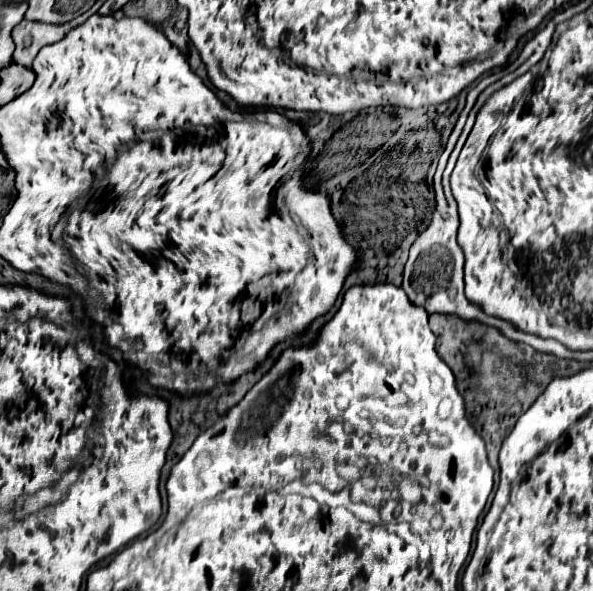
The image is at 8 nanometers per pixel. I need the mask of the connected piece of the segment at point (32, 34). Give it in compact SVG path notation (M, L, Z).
M24 19L12 31L12 39L14 39L14 45L16 45L12 61L16 65L30 67L34 57L38 55L38 51L42 47L56 43L76 25L78 25L78 21L70 21L70 23L64 23L64 25L58 25L58 27L46 27L44 23L30 23L30 21Z

